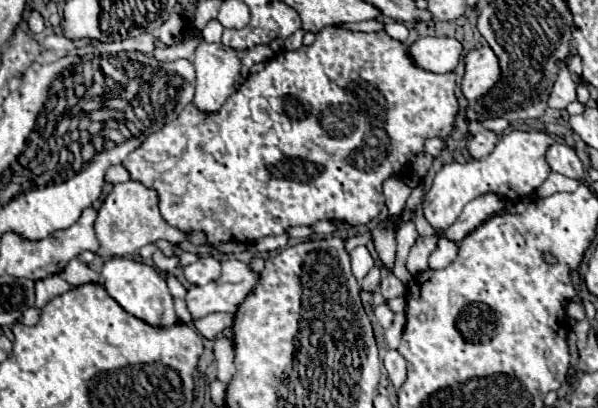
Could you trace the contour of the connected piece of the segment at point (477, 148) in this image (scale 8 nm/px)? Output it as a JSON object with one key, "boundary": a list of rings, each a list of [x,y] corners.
{"boundary":[[[483,129],[483,131],[479,131],[473,139],[469,139],[467,149],[469,149],[471,157],[481,159],[481,157],[485,157],[487,153],[491,153],[491,149],[493,149],[493,147],[495,147],[495,143],[497,143],[497,139],[499,139],[499,137],[497,137],[497,133]]]}

